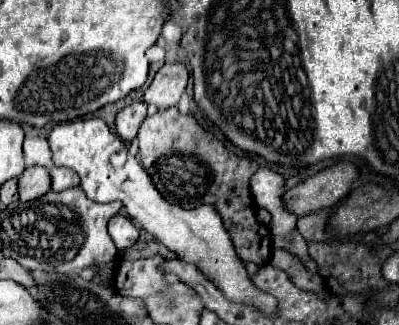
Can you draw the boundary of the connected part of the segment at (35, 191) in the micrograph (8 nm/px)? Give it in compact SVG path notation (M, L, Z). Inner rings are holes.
M31 166L25 168L25 172L19 176L19 200L29 202L35 200L51 188L51 176L49 170L43 166Z

